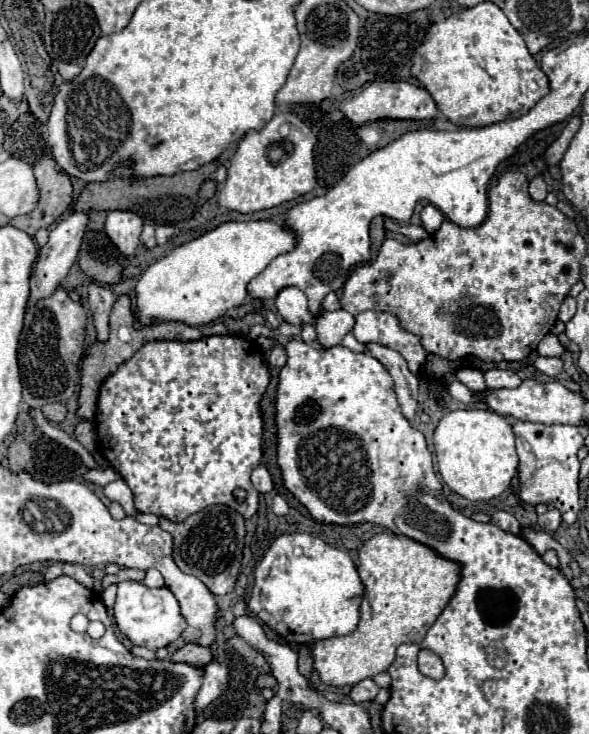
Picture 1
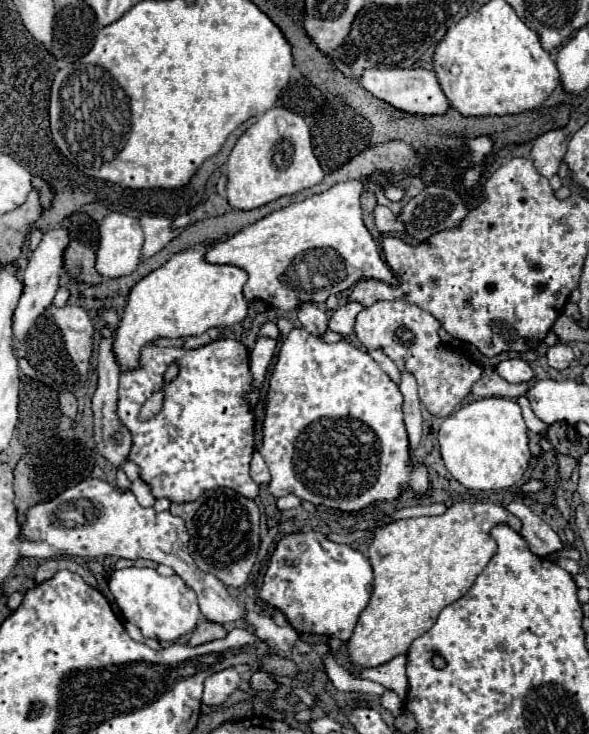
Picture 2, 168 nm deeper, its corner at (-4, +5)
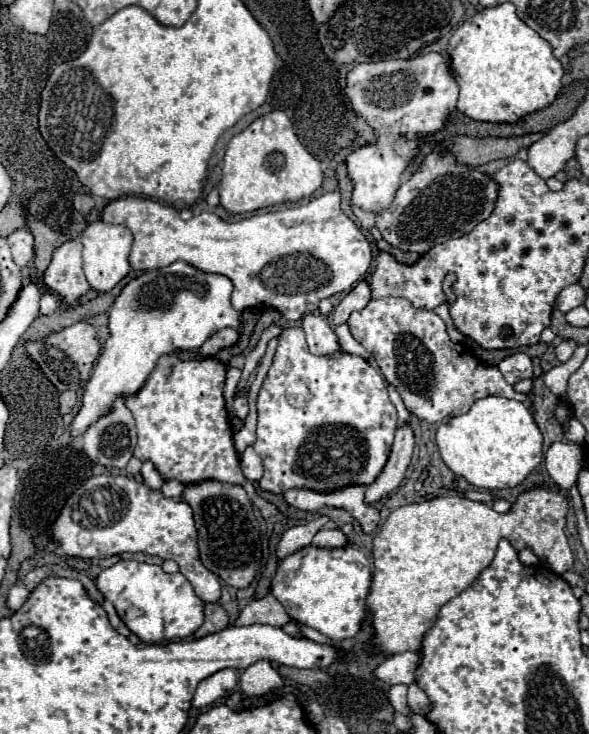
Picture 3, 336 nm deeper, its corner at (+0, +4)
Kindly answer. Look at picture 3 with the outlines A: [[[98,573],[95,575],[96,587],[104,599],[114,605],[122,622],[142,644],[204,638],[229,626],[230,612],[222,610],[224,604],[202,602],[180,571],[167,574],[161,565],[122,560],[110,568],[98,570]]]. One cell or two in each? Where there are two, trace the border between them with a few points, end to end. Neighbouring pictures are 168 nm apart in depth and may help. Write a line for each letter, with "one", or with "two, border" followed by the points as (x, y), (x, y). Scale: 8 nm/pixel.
A: two, border (205, 604), (202, 611), (203, 621), (193, 632), (192, 637)

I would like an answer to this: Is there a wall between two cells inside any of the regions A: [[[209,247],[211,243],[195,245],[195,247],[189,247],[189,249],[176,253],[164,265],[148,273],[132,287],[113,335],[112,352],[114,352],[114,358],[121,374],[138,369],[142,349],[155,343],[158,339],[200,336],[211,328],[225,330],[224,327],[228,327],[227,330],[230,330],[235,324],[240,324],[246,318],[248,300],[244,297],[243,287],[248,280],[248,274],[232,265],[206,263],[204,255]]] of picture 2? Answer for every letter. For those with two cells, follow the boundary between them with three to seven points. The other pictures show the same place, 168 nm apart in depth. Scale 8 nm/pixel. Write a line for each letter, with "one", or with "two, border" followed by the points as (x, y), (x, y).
A: one

